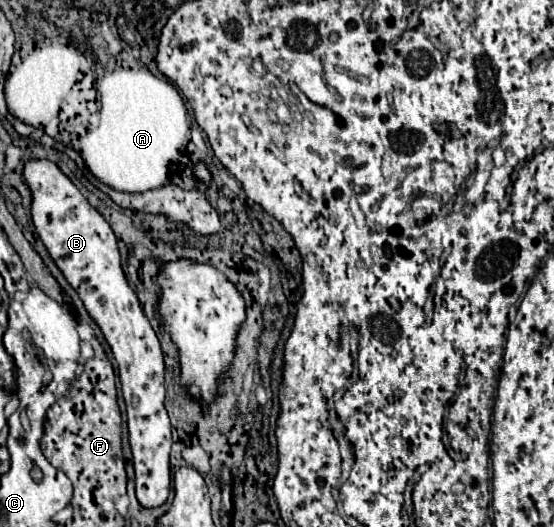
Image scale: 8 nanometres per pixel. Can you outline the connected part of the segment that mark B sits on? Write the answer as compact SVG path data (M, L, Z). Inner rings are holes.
M29 161L25 165L25 179L33 193L33 223L47 247L49 255L79 293L91 319L103 331L117 361L121 391L127 403L129 443L135 467L135 493L145 509L161 507L169 497L171 487L171 423L165 409L165 363L159 339L143 313L143 307L129 287L121 267L117 237L111 225L93 209L81 191L69 181L67 175L51 161ZM131 397L139 397L139 405L131 405Z

